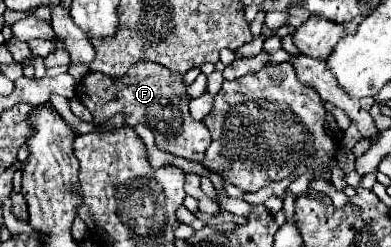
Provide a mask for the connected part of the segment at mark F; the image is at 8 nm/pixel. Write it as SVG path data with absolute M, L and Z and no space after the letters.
M139 62L131 66L131 70L123 78L111 80L109 86L109 76L101 72L89 72L77 84L77 96L93 114L95 124L103 124L111 116L123 114L125 126L145 124L155 134L155 146L159 150L171 152L175 156L177 152L181 152L183 158L203 162L205 150L209 148L211 142L211 134L203 122L191 118L189 114L191 98L187 94L187 84L183 82L181 74L175 74L165 66L153 62Z

